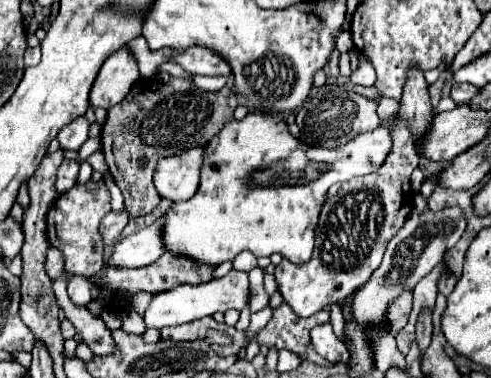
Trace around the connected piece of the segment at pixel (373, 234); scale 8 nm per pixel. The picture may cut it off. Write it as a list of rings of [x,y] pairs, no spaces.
[[[395,119],[389,129],[393,133],[393,149],[389,151],[385,163],[371,175],[345,181],[339,193],[327,199],[319,217],[311,261],[295,265],[283,259],[275,269],[279,293],[299,317],[311,317],[325,305],[339,303],[363,285],[377,265],[381,265],[387,243],[395,237],[411,213],[411,201],[407,199],[405,189],[411,191],[409,179],[413,169],[419,165],[419,155],[413,149],[411,129],[405,121]]]

